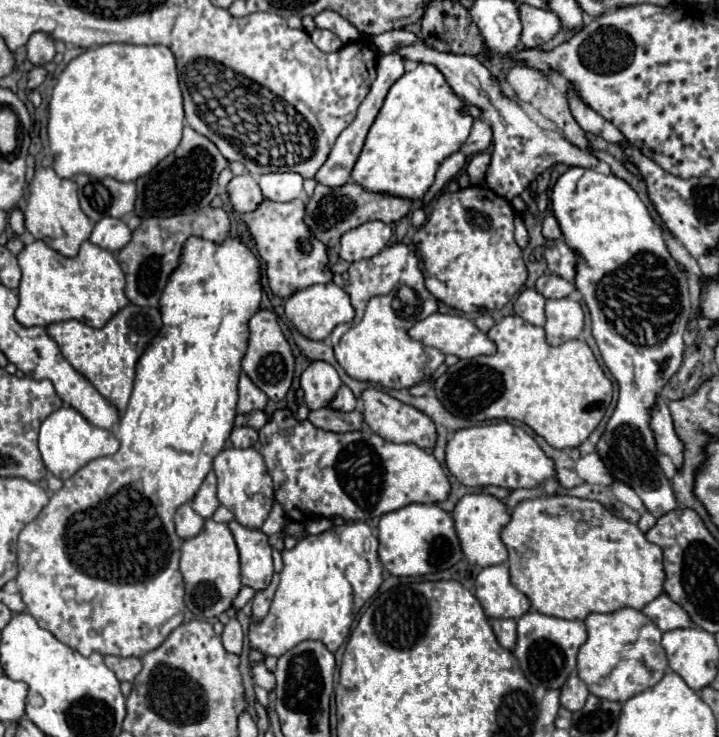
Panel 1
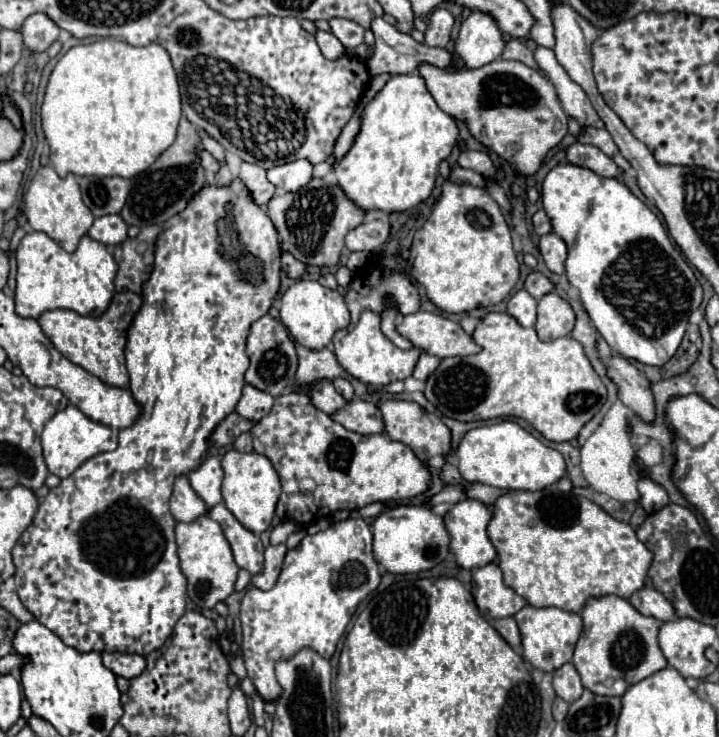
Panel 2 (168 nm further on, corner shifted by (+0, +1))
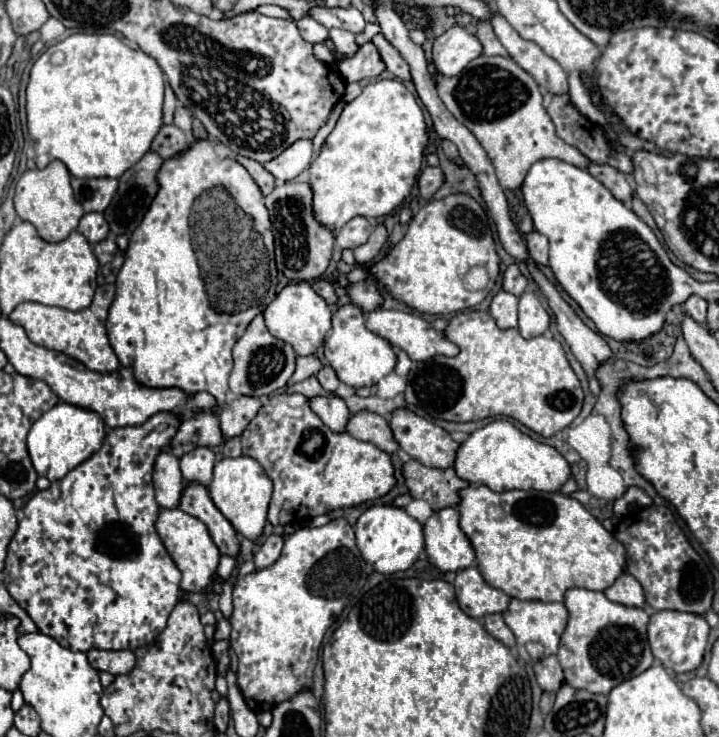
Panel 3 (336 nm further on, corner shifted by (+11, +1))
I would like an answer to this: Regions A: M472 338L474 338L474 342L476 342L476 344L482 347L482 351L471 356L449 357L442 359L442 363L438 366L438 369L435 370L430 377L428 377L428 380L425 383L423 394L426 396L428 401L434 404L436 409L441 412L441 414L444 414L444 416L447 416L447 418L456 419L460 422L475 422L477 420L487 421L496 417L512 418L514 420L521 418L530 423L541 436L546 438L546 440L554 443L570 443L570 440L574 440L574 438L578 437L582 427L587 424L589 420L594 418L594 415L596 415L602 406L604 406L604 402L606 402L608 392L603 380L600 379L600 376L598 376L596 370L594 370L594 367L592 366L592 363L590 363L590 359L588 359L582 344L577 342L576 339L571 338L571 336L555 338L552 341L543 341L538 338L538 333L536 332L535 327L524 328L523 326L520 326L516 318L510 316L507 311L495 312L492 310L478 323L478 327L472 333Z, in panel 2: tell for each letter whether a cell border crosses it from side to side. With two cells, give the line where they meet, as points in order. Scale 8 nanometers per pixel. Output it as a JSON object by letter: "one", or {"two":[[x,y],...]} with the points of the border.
{"A":"one"}

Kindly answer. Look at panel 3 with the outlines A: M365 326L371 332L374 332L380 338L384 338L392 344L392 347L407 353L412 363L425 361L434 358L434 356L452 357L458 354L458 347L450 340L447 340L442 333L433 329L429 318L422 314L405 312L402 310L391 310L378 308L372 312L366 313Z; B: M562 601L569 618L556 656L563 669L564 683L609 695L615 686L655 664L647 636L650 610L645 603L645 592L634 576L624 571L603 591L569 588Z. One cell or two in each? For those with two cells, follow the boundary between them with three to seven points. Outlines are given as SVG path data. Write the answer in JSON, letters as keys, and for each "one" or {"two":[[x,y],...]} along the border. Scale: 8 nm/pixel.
{"A":"one","B":{"two":[[603,591],[610,600],[637,607],[645,606]]}}

